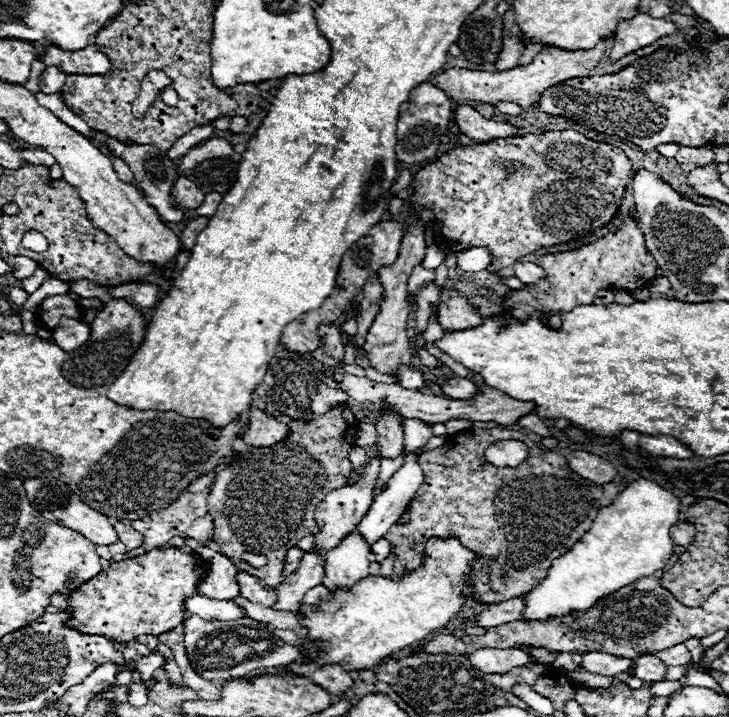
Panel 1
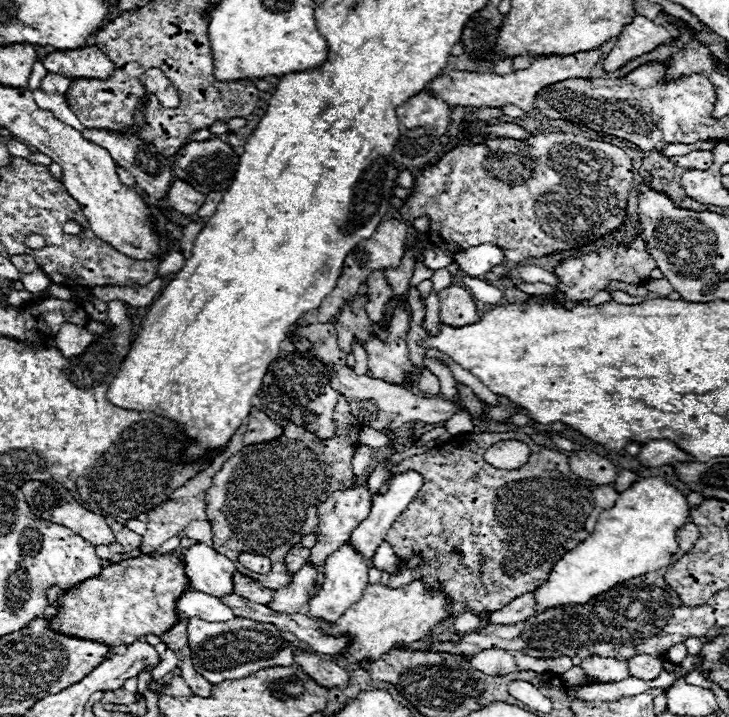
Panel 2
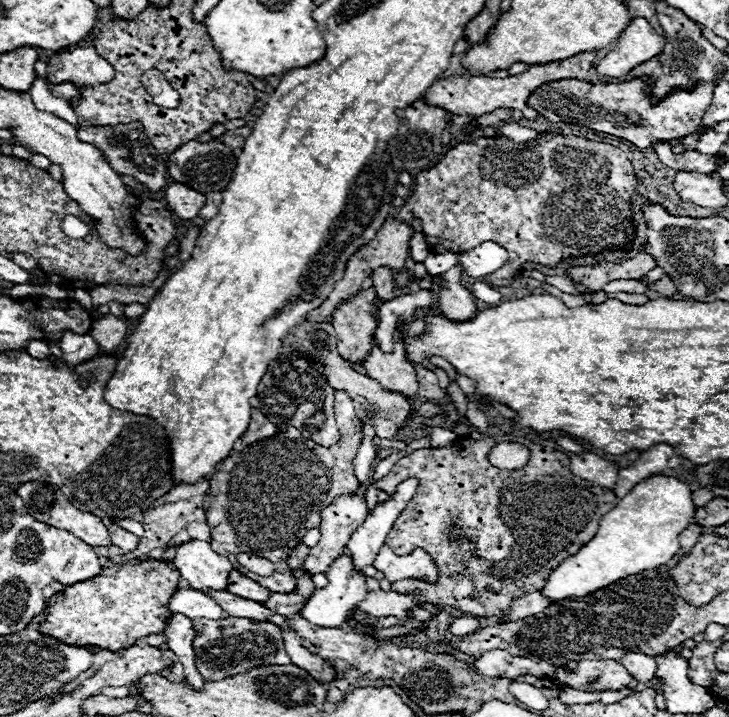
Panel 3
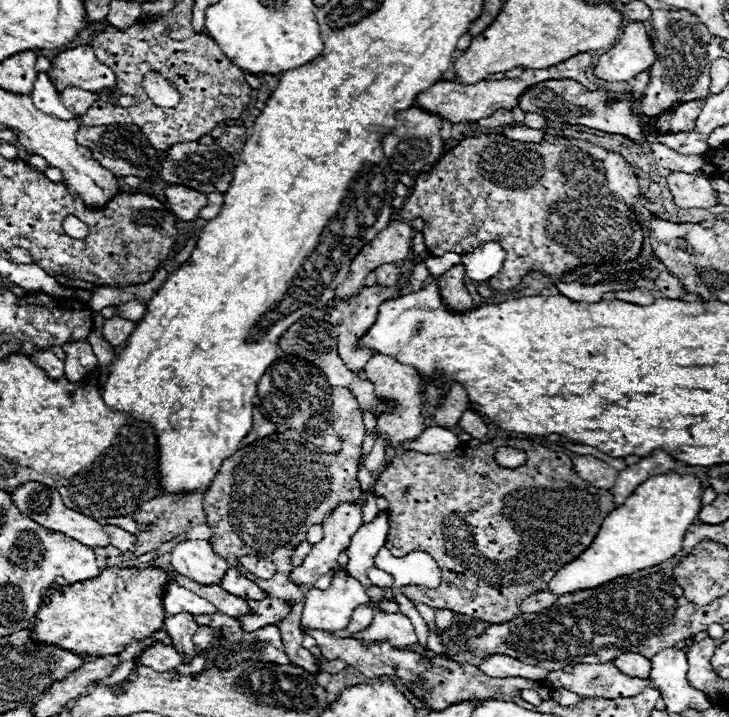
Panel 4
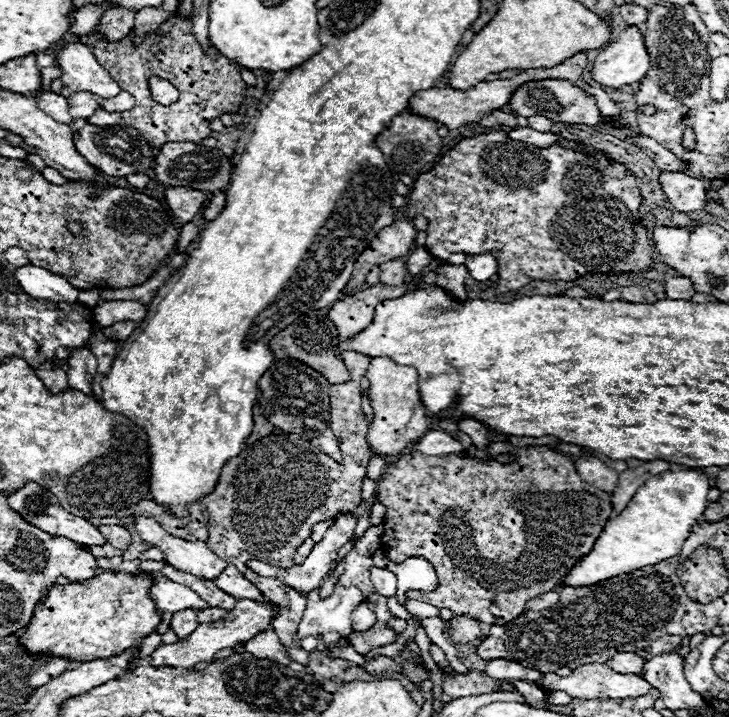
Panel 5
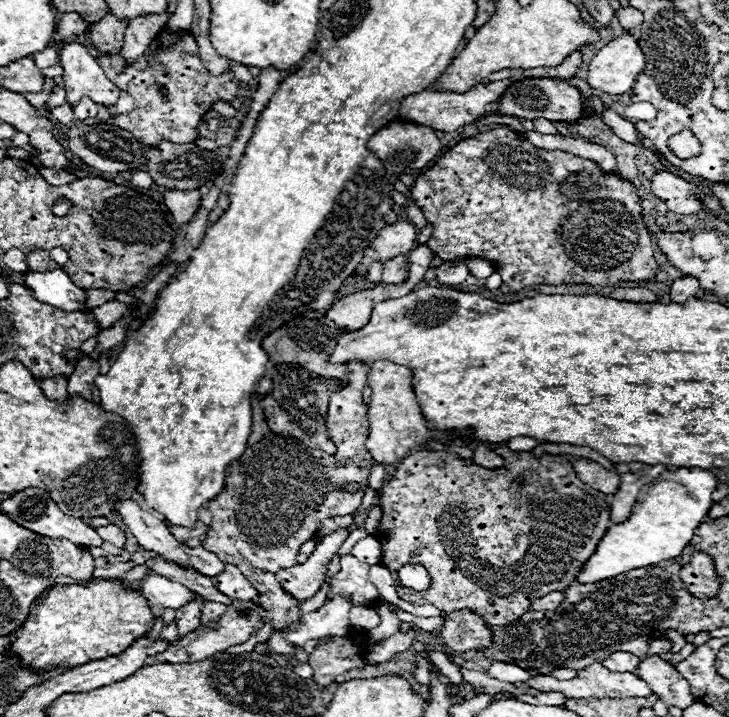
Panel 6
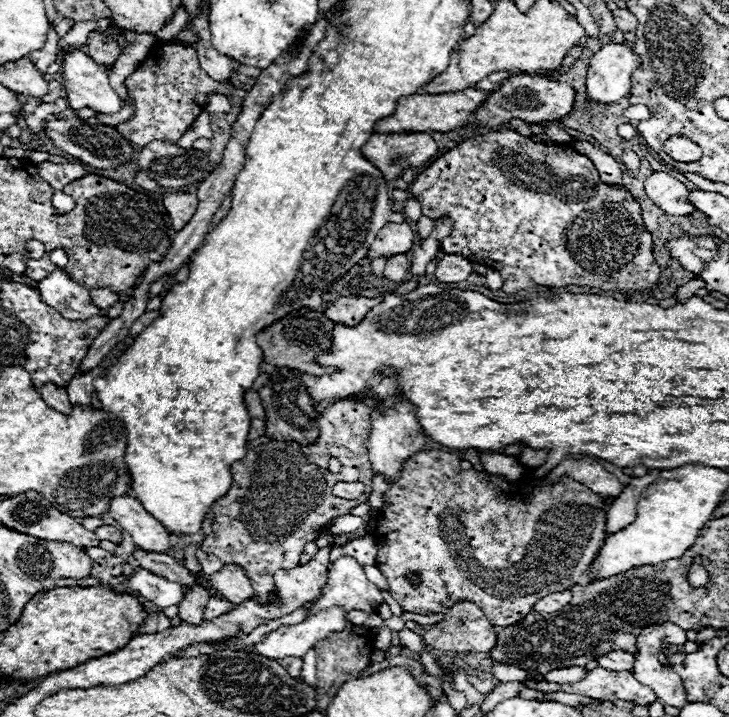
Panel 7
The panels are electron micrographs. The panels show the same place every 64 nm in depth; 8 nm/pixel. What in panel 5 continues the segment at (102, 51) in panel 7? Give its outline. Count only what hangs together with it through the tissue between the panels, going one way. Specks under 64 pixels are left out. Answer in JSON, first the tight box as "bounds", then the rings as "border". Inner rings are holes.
{"bounds":[98,4,136,40],"border":[[[112,4],[106,10],[106,14],[102,16],[98,32],[102,36],[106,36],[108,40],[122,40],[130,32],[130,28],[134,26],[134,22],[136,22],[136,12],[124,10],[124,8]]]}

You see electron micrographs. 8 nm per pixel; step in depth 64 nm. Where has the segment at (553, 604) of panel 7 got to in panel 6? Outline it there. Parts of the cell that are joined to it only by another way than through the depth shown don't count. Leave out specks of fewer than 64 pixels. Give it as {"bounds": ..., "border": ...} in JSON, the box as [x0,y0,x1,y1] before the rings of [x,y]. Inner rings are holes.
{"bounds":[532,592,564,610],"border":[[[550,592],[550,594],[542,596],[542,598],[536,598],[532,602],[532,610],[556,610],[562,600],[564,600],[562,592]]]}

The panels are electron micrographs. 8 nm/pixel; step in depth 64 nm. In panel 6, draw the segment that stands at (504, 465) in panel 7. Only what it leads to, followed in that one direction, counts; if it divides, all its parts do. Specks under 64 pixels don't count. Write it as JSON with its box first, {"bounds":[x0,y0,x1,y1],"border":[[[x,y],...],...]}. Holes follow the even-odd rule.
{"bounds":[472,442,504,468],"border":[[[474,442],[472,444],[472,450],[474,450],[474,462],[478,464],[484,464],[488,468],[502,468],[504,466],[504,458],[498,456],[496,452],[492,452],[488,448],[488,444],[484,442]]]}

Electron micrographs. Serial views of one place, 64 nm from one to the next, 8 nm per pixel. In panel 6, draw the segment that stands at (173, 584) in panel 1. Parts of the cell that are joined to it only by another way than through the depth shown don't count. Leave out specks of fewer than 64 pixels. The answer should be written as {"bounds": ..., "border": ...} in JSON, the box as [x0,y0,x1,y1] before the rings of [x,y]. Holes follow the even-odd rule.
{"bounds":[10,578,156,670],"border":[[[96,578],[88,584],[52,586],[30,606],[28,620],[12,634],[10,652],[36,670],[80,666],[90,660],[116,656],[136,638],[148,634],[156,618],[140,588],[126,588],[122,580]]]}

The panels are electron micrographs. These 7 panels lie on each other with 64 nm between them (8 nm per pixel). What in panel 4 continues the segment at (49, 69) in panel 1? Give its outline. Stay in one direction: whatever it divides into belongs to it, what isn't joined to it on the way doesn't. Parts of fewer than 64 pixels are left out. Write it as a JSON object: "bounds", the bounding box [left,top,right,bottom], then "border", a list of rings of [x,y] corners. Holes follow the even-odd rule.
{"bounds":[60,86,96,116],"border":[[[74,86],[64,88],[64,90],[60,92],[60,98],[62,98],[62,102],[66,104],[66,108],[68,108],[72,114],[76,114],[76,116],[84,114],[84,112],[92,106],[92,102],[96,100],[94,94],[84,92],[84,90],[76,90]]]}

